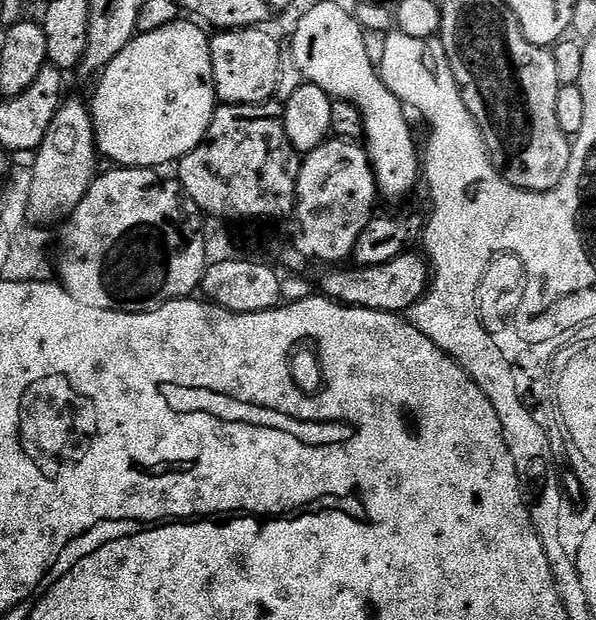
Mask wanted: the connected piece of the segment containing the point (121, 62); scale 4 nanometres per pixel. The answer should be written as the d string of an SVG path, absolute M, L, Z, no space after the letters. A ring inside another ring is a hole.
M177 20L166 24L166 28L158 28L154 32L146 32L145 34L137 33L130 44L126 44L126 48L122 48L122 52L118 52L118 56L114 56L114 60L99 75L100 83L96 86L96 95L90 101L90 111L93 122L93 132L96 139L96 148L101 155L104 154L120 168L161 168L167 162L172 164L179 163L180 159L187 156L194 148L198 148L200 141L206 136L206 128L210 128L210 120L214 116L218 105L216 89L212 83L212 65L210 64L210 34L203 25L197 24L195 21Z

